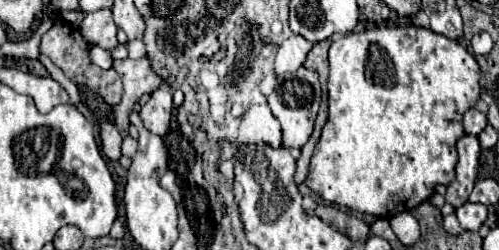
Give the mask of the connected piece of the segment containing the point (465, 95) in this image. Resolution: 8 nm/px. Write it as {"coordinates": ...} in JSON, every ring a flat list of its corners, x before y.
{"coordinates":[[413,24,371,28,333,40,329,68,329,118,303,182,307,188,331,204,377,218,391,218,425,202,437,184,447,186,455,180,455,144,465,134,463,114,475,106,481,78,481,70,465,44]]}

